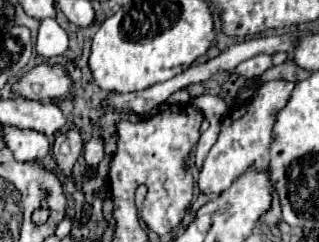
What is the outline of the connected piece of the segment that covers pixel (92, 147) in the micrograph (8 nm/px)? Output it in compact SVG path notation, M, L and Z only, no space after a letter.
M92 137L86 147L84 147L84 159L88 165L98 165L104 157L104 139L102 137Z

